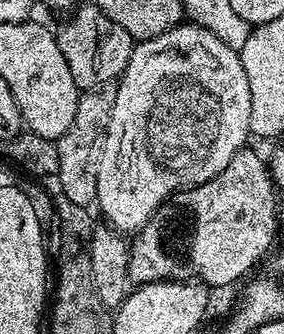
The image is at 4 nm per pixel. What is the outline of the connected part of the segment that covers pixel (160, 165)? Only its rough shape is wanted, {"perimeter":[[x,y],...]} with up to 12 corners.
{"perimeter":[[192,22],[134,43],[96,207],[140,232],[251,136],[240,55]]}

